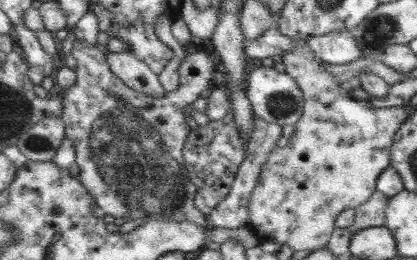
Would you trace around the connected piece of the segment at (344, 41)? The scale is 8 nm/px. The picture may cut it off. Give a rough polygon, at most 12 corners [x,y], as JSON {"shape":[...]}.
{"shape":[[351,30],[307,39],[322,62],[347,64],[359,59]]}

